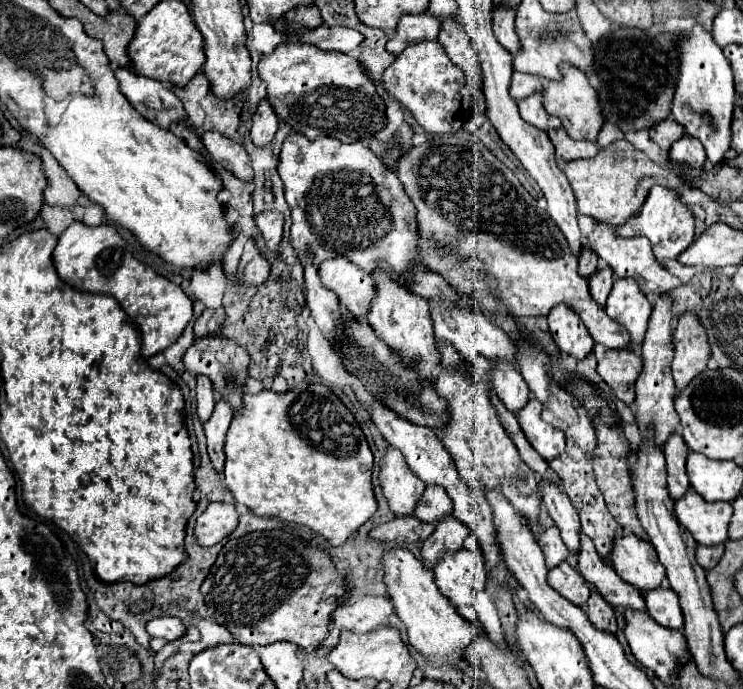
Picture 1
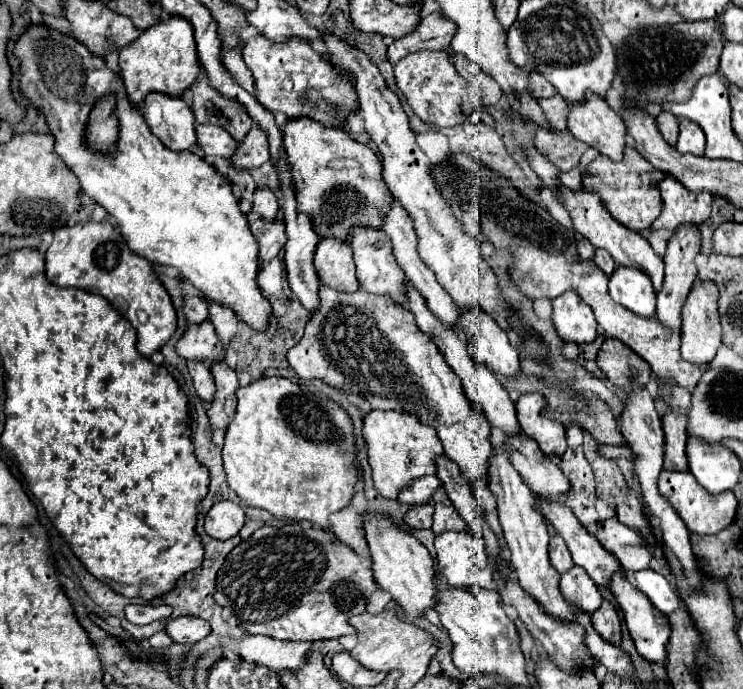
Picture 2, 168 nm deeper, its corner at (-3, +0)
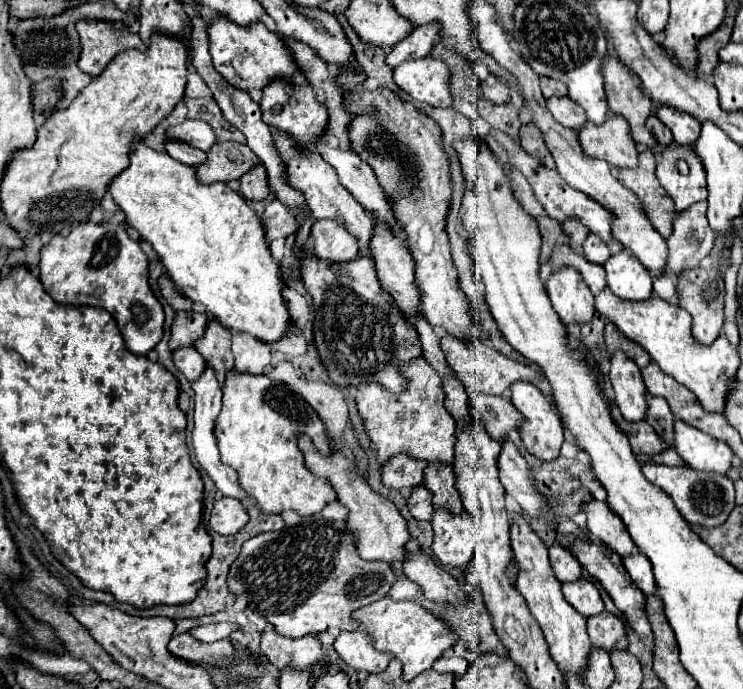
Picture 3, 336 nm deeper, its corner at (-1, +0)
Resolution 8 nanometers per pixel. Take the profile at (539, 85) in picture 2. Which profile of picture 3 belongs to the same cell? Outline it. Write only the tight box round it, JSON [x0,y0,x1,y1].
[540,77,568,99]

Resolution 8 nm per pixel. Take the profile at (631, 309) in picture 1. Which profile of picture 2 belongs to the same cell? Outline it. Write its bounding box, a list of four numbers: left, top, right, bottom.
[610,267,656,317]

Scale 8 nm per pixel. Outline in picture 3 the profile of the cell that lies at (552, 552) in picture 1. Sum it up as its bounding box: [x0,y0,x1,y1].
[548,545,582,581]

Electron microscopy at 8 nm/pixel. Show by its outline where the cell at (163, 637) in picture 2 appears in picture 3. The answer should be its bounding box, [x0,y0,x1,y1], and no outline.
[168,633,234,667]

